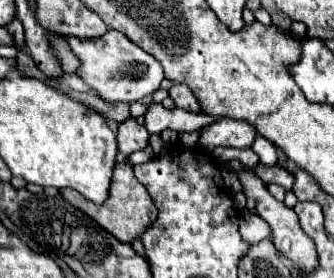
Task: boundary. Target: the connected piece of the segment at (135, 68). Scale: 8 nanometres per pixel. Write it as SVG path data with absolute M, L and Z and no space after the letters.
M107 30L103 38L75 38L65 36L67 44L71 46L71 52L79 58L79 78L93 90L99 92L99 96L105 102L137 102L147 96L151 96L161 80L163 80L163 68L161 64L135 46L125 34L119 34L117 30Z

